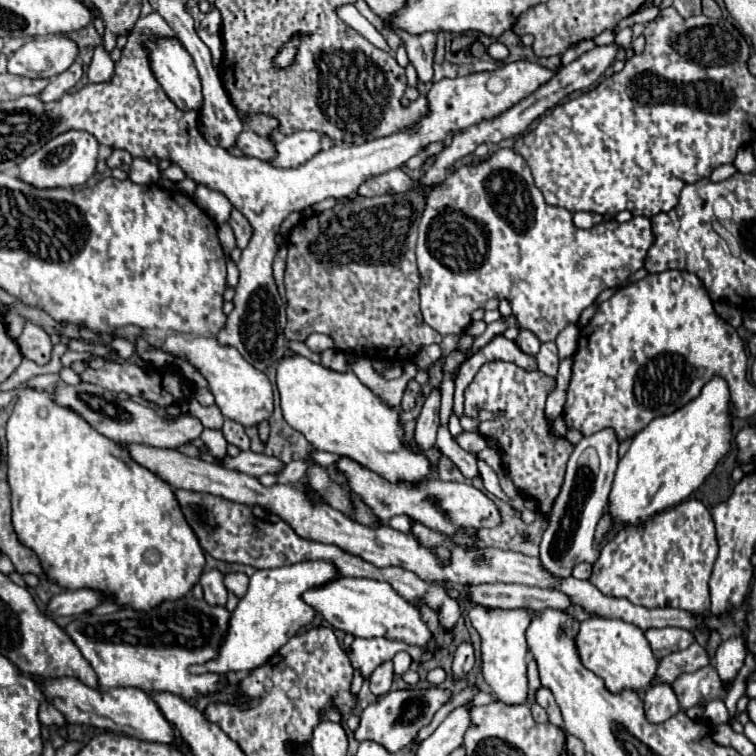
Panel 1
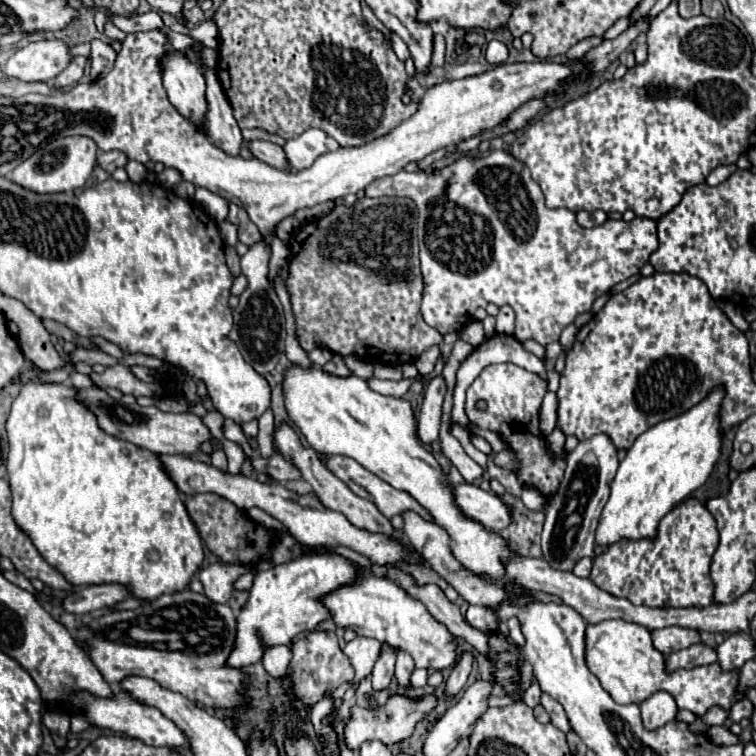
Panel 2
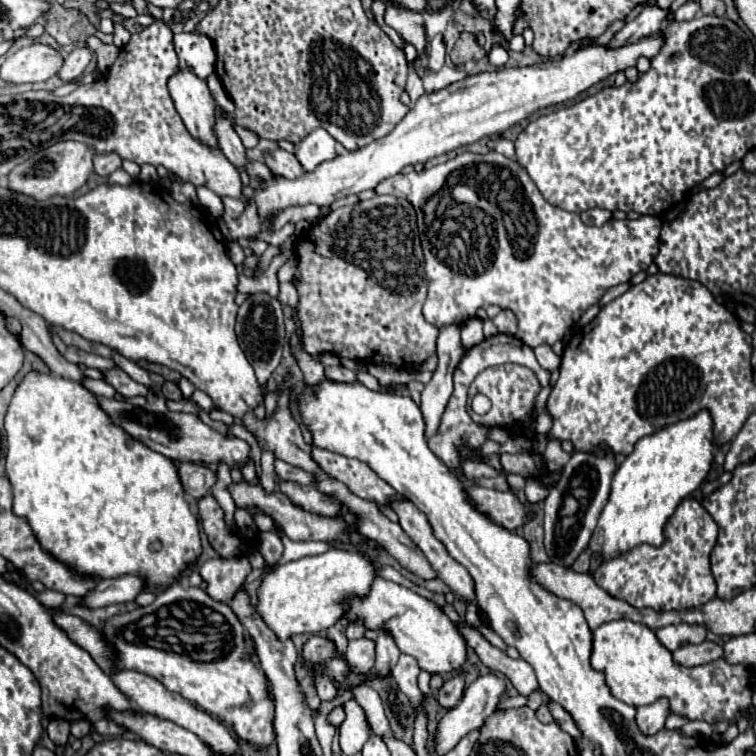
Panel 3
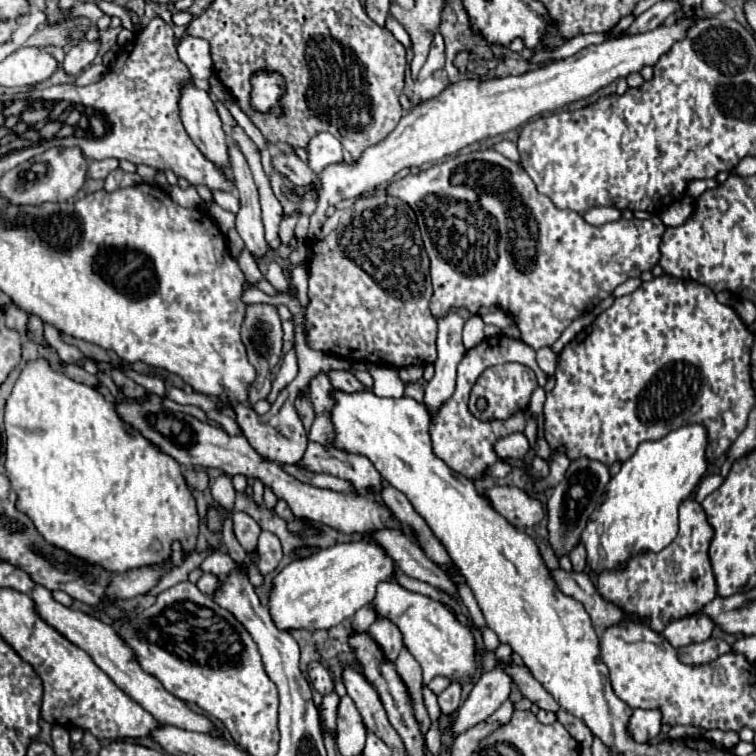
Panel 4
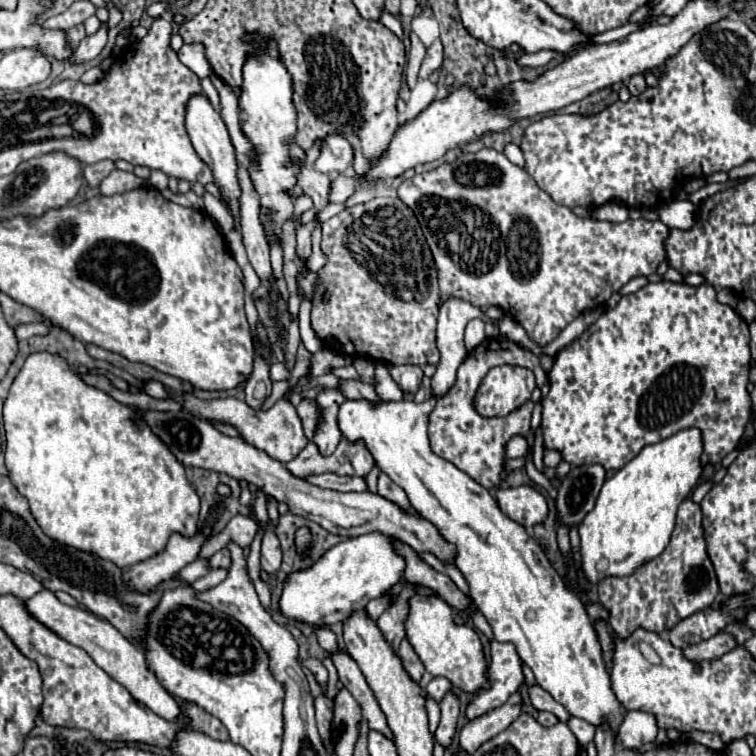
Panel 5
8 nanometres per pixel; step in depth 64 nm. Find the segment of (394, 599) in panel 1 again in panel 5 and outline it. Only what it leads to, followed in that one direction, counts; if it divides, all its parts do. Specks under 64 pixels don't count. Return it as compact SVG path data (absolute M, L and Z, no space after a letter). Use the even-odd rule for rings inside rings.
M414 594L408 602L408 608L410 610L408 610L408 616L404 622L406 638L426 668L426 672L420 680L422 690L436 676L444 676L456 688L460 688L464 692L472 692L472 694L478 692L480 688L486 688L488 686L486 662L484 662L482 644L480 644L478 634L470 626L456 624L454 616L452 616L452 608L436 596Z

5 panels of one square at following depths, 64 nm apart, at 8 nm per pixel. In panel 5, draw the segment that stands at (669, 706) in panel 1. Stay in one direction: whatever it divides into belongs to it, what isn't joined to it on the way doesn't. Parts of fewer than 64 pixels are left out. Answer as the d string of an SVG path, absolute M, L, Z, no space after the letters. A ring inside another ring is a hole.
M640 710L628 712L618 732L618 740L624 748L640 748L656 740L656 736L658 736L656 718L650 712L640 712Z

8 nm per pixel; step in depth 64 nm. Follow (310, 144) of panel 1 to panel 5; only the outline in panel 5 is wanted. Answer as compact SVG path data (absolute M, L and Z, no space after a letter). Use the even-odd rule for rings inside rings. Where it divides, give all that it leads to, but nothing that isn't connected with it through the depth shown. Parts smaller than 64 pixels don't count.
M330 134L322 138L320 156L314 162L314 170L324 172L324 174L344 172L348 164L352 162L352 158L354 158L354 152L350 144L346 142L346 138L342 138L340 134Z

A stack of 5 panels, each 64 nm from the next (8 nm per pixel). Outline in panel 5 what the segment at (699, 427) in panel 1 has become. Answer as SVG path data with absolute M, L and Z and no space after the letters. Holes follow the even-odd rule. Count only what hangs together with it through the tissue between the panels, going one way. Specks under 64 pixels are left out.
M686 428L670 438L648 444L640 450L640 454L630 460L626 466L622 466L610 480L604 482L600 496L596 500L594 510L584 518L580 524L580 552L582 552L582 570L590 582L600 582L606 576L630 576L636 568L640 568L644 562L660 556L664 548L670 542L670 534L676 524L676 510L684 498L692 492L696 486L702 464L702 432L698 428ZM606 560L606 572L598 570L598 564Z

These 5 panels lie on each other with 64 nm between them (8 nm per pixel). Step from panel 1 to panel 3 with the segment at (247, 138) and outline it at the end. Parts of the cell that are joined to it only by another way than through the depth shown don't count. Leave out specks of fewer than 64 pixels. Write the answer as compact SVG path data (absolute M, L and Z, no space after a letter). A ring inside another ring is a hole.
M280 148L266 152L266 154L264 154L264 164L266 164L272 172L276 172L276 174L280 174L280 176L286 176L286 178L290 178L290 180L300 178L300 176L304 174L304 170L302 170L300 162L294 158L294 154L290 154L290 152L286 152L286 150L280 150Z

